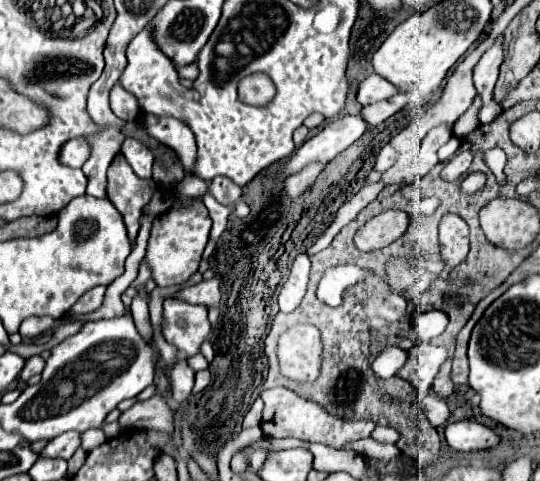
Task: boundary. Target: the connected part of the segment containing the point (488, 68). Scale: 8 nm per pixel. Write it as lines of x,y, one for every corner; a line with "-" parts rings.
504,36
498,38
474,66
474,86
484,100
492,98
492,90
498,80
498,68
502,62
504,62

